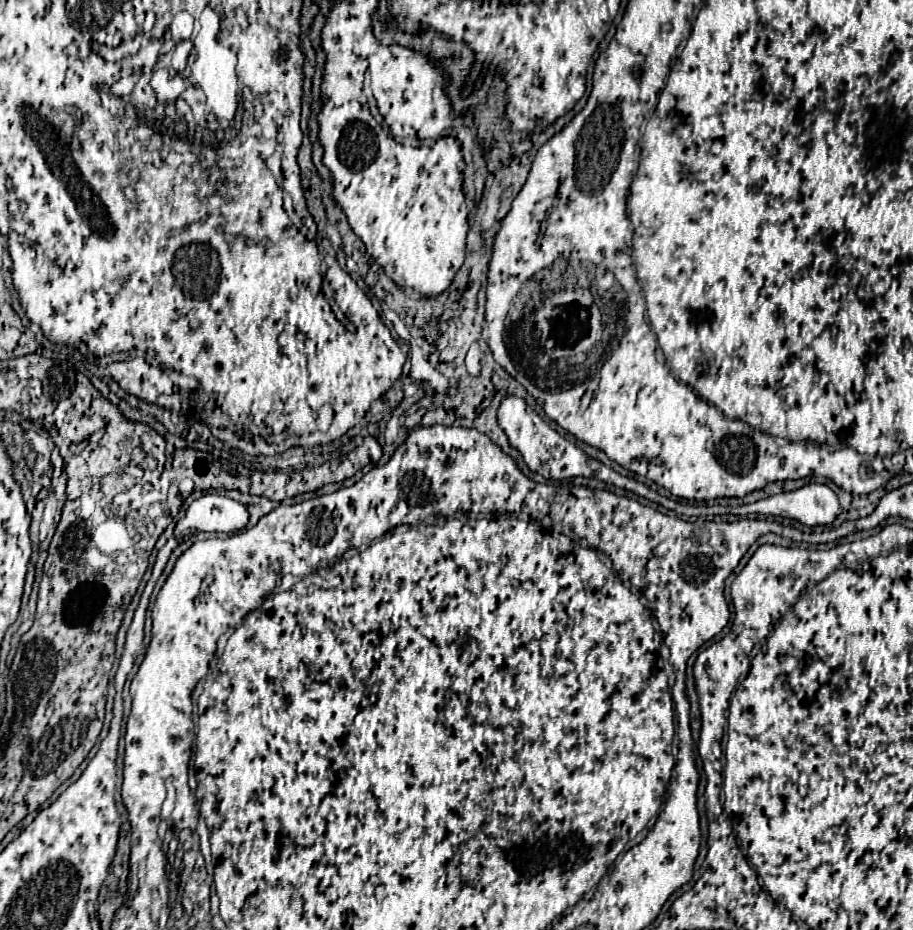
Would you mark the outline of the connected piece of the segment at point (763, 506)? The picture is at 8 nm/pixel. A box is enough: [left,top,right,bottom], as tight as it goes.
[727,484,841,526]

